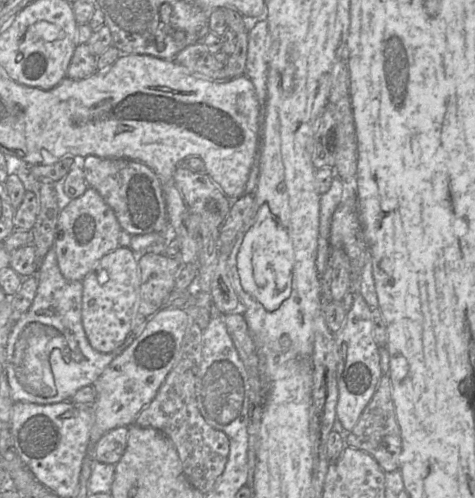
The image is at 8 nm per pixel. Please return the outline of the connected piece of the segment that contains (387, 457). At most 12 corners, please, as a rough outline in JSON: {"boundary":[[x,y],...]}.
{"boundary":[[382,375],[346,446],[399,470],[402,439]]}

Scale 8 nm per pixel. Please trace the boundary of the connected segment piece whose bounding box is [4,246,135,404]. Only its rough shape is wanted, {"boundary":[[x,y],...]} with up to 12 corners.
{"boundary":[[55,248],[13,324],[4,372],[13,402],[52,404],[93,385],[135,339],[95,350],[83,283]]}

